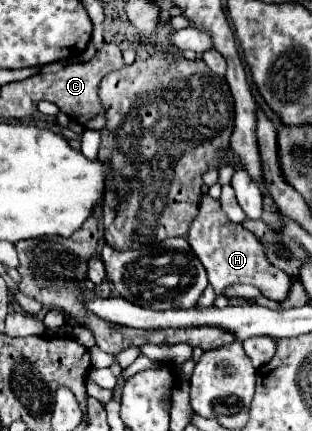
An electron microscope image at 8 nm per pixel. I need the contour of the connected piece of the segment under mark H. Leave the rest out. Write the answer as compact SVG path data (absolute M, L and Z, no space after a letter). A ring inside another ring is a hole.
M211 196L201 198L199 216L191 224L187 242L191 250L195 252L195 256L201 260L207 272L209 284L215 288L215 294L221 294L223 288L239 282L239 284L251 284L259 288L261 294L271 300L277 300L277 302L285 300L289 292L289 274L281 272L265 258L263 244L253 236L253 232L245 230L243 226L233 224L227 218L227 214L221 210L219 200L213 200Z

